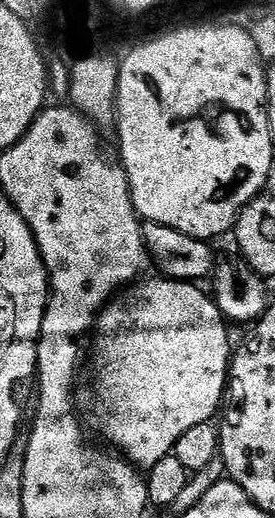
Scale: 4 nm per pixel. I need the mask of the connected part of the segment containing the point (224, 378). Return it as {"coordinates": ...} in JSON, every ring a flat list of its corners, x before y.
{"coordinates":[[142,279,140,282,134,283,128,290,122,291,102,311,95,325,97,341,93,344,93,373,89,376,89,397,85,400,90,414,93,415,94,422,105,431,106,438,114,440,118,444,116,447,141,470,153,468,155,462,159,462,159,458,172,453,175,442,179,442,179,438,183,438,183,434,187,434,187,430,191,430,200,424,210,423,222,411,223,401,227,396,229,365,231,363,231,347,229,348,230,325,212,295,206,289,205,292,201,289,204,287,187,280,160,279]]}

